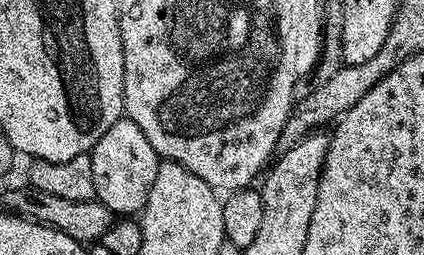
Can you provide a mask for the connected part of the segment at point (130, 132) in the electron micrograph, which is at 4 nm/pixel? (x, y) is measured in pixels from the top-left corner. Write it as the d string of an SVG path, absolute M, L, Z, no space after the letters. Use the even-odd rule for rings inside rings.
M121 118L106 130L106 134L102 134L102 138L98 138L90 155L94 162L96 199L120 218L132 218L143 213L146 198L150 198L150 186L154 186L154 178L158 178L162 159L154 146L150 146L150 138L142 134L133 120Z

